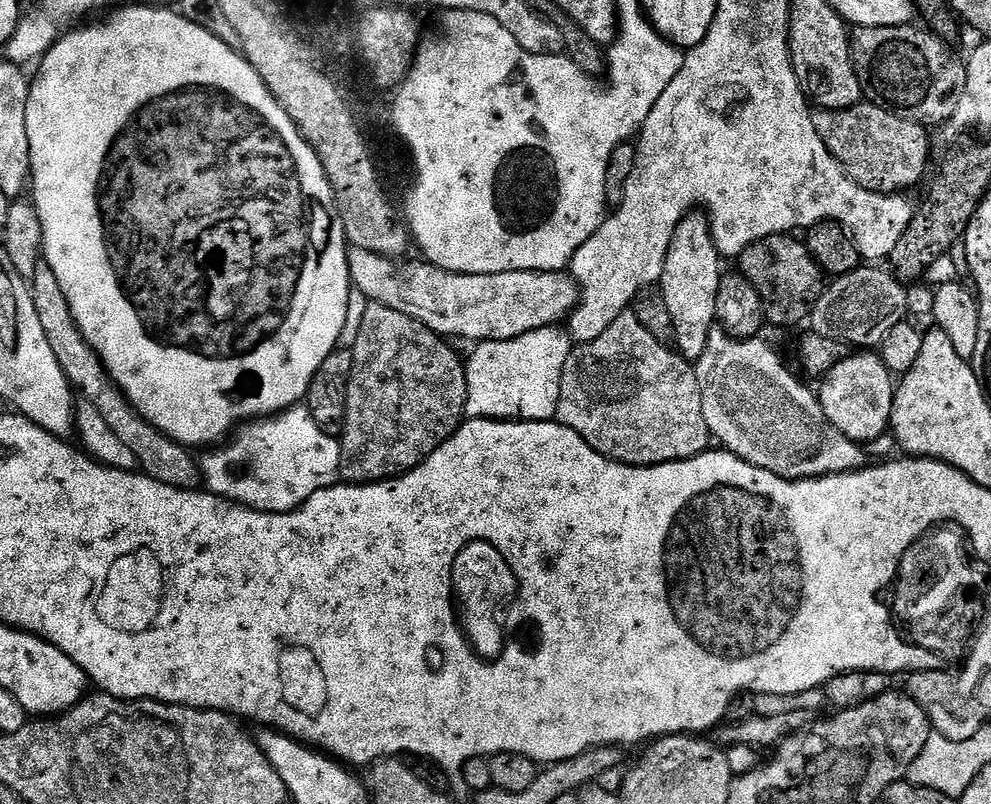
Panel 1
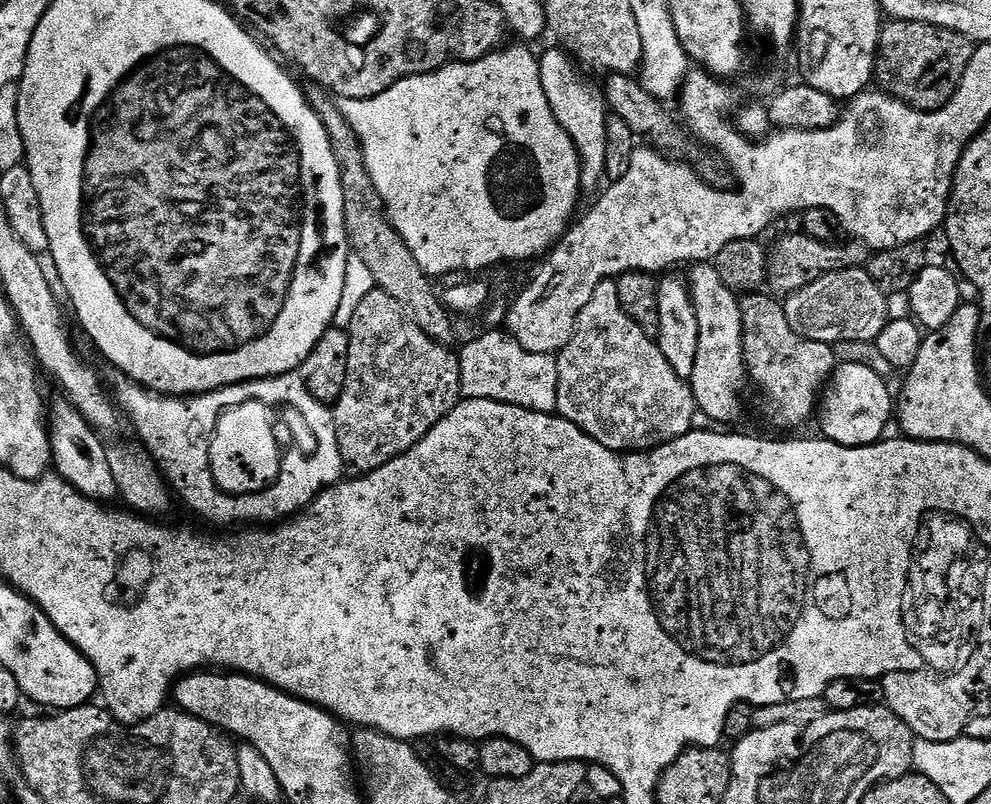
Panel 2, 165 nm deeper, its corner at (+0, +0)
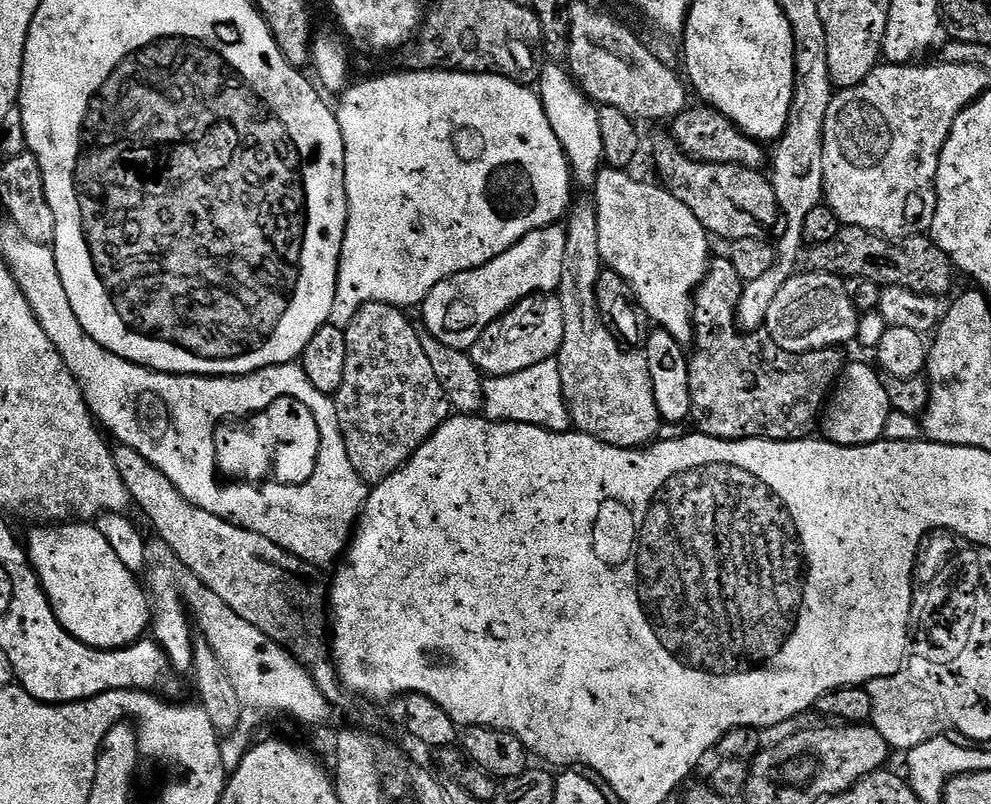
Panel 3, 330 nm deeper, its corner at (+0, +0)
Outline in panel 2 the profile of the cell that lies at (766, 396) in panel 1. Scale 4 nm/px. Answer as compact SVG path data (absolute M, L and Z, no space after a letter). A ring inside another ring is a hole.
M711 263L695 265L686 276L692 293L692 305L698 318L698 358L694 358L691 378L696 407L712 420L728 424L740 416L740 387L746 384L744 366L744 331L740 318L741 301L718 278L718 270Z

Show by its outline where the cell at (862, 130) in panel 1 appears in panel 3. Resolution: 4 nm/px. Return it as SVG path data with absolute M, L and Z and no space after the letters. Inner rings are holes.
M699 107L684 108L670 121L670 127L672 127L670 135L686 155L694 157L695 160L702 160L707 164L737 164L743 168L755 168L757 170L763 169L769 163L769 153L767 151L764 153L765 145L761 141L747 136L742 129L734 126L734 122L730 122L730 118L726 118L717 108Z

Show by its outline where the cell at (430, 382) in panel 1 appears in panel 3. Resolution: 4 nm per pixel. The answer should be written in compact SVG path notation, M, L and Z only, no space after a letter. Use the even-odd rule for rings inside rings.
M363 304L354 314L354 318L349 322L347 328L344 329L344 337L346 338L346 374L344 375L342 386L337 390L334 397L336 420L340 423L341 434L344 435L342 450L350 458L356 473L372 486L381 484L387 476L397 472L403 464L407 464L410 457L443 426L445 420L449 419L450 416L448 399L438 382L437 376L434 374L434 369L430 367L430 358L426 358L426 350L422 350L422 342L420 341L420 332L417 325L415 328L404 316L407 315L401 309L393 306L393 304Z

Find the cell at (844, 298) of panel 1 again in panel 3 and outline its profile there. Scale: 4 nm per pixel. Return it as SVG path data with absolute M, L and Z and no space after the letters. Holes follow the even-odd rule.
M804 270L788 279L786 286L778 290L770 314L766 314L766 335L787 352L813 352L845 346L857 339L861 315L841 277Z

